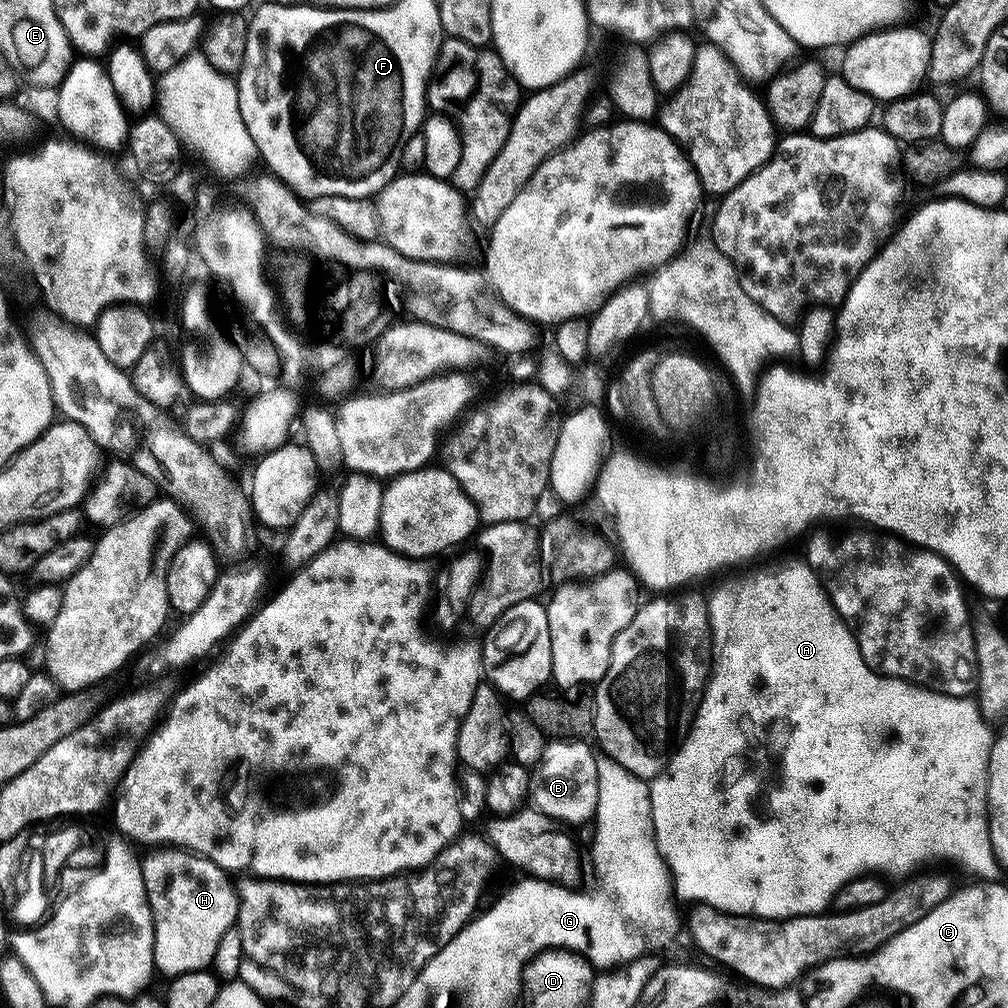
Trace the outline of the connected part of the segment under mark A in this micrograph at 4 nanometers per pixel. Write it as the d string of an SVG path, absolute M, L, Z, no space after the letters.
M804 560L798 564L792 564L790 568L785 567L784 572L772 572L768 580L756 580L756 584L748 584L744 592L740 592L740 604L736 604L736 616L732 616L732 624L728 624L732 632L748 632L748 636L720 636L720 640L712 640L712 667L704 686L704 694L700 697L700 704L696 708L696 717L692 720L692 726L683 737L682 743L669 755L666 761L666 770L655 773L650 780L650 806L653 814L653 832L665 865L671 873L674 892L677 897L684 900L692 900L696 904L709 904L723 912L729 912L731 916L759 916L761 920L786 920L789 916L814 916L823 913L833 903L836 891L846 882L850 882L856 876L867 876L869 874L883 874L888 876L900 876L896 878L907 878L920 868L923 864L932 864L935 860L949 860L968 872L973 872L973 877L984 882L992 882L1001 875L1000 863L996 861L996 855L990 842L988 833L988 763L992 753L992 741L994 732L991 732L989 721L985 720L980 713L977 701L963 696L947 696L944 692L934 692L919 684L912 684L909 680L899 680L897 676L883 676L862 658L858 650L856 635L852 629L845 624L844 619L836 612L836 607L828 597L828 591L820 583L814 569Z

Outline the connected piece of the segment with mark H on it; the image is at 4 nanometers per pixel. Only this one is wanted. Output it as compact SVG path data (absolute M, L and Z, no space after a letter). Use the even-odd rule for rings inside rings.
M160 846L149 852L152 853L143 857L140 869L152 911L155 971L165 972L165 977L168 978L187 972L203 972L211 965L214 950L218 950L218 942L222 942L222 934L226 934L226 930L235 925L240 905L237 889L228 881L231 880L229 873L205 856L197 856L195 852L175 846Z

